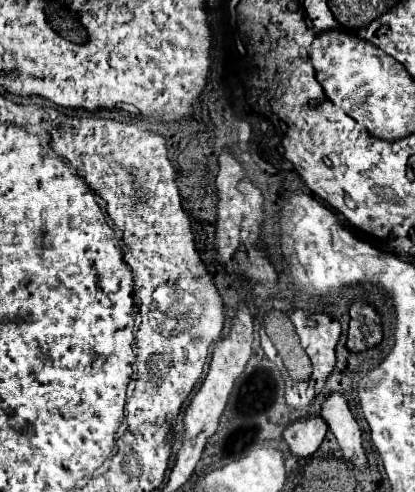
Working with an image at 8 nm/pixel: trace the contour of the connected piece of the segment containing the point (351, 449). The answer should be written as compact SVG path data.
M332 391L324 399L320 415L328 423L334 437L338 439L342 453L344 453L344 459L352 461L358 469L364 471L368 467L368 463L366 463L364 447L362 447L362 433L360 433L360 427L358 427L354 415L348 409L346 397L338 391Z

